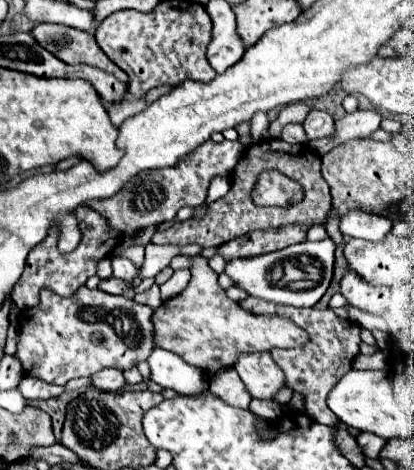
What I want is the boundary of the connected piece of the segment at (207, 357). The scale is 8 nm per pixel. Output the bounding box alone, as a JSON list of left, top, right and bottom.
[153,257,309,377]

